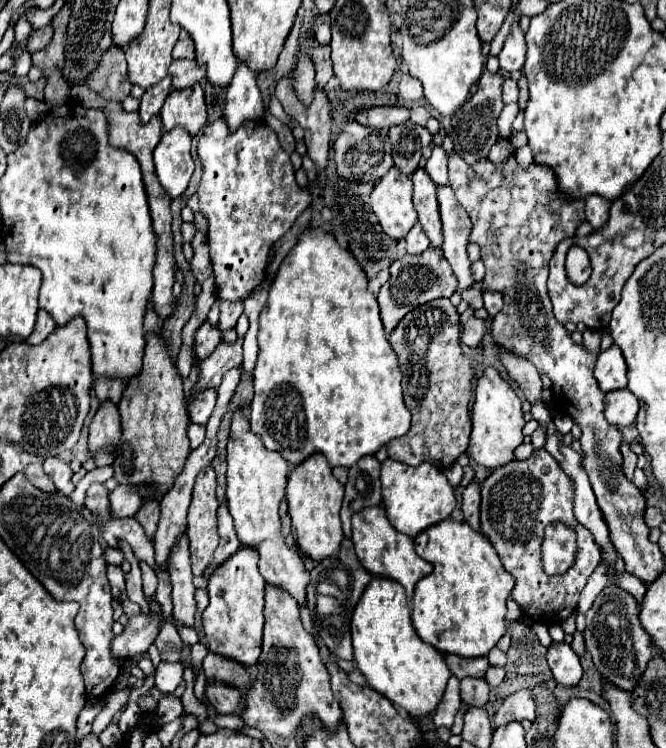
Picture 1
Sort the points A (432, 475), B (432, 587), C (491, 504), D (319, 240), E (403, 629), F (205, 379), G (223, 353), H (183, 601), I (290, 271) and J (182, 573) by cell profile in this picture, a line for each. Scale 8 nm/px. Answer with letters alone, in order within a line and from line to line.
A
B
C
D I
E
F G
H J

